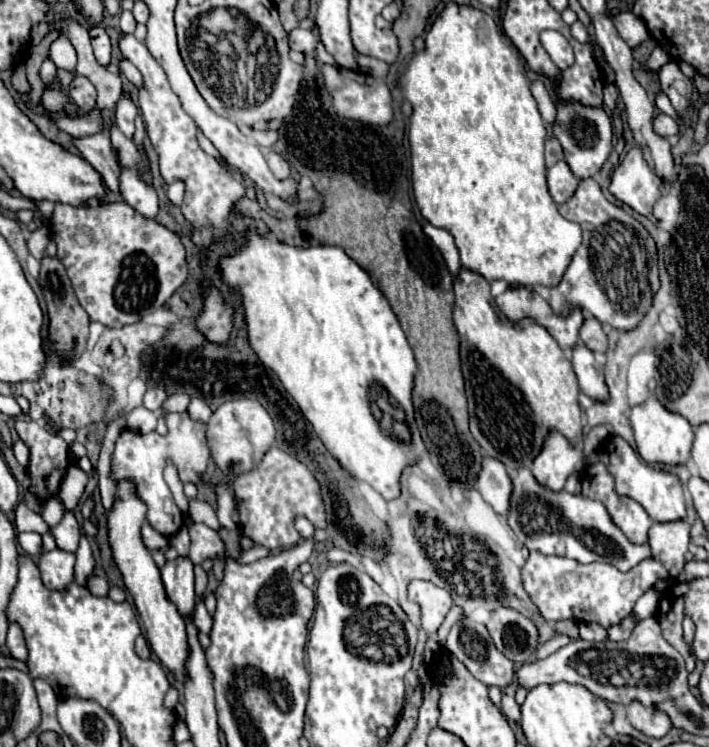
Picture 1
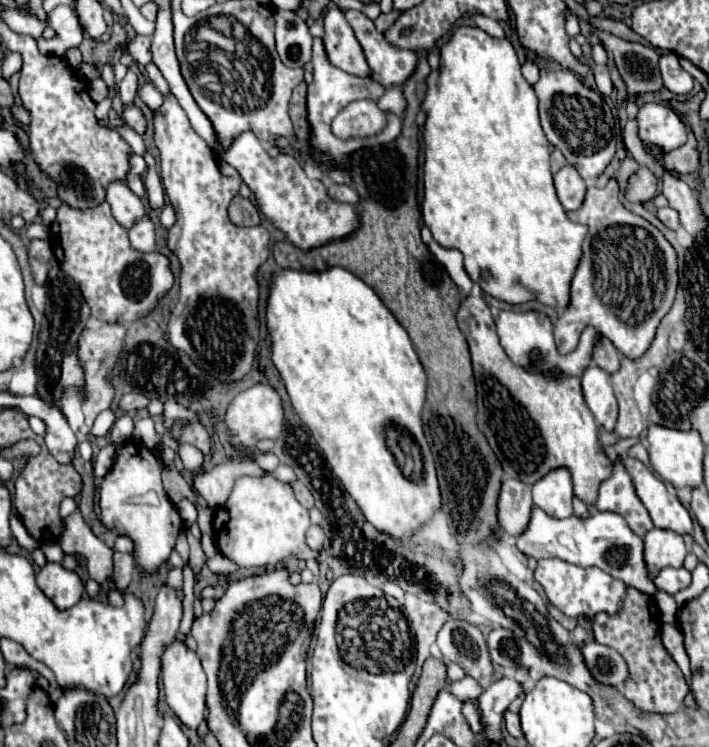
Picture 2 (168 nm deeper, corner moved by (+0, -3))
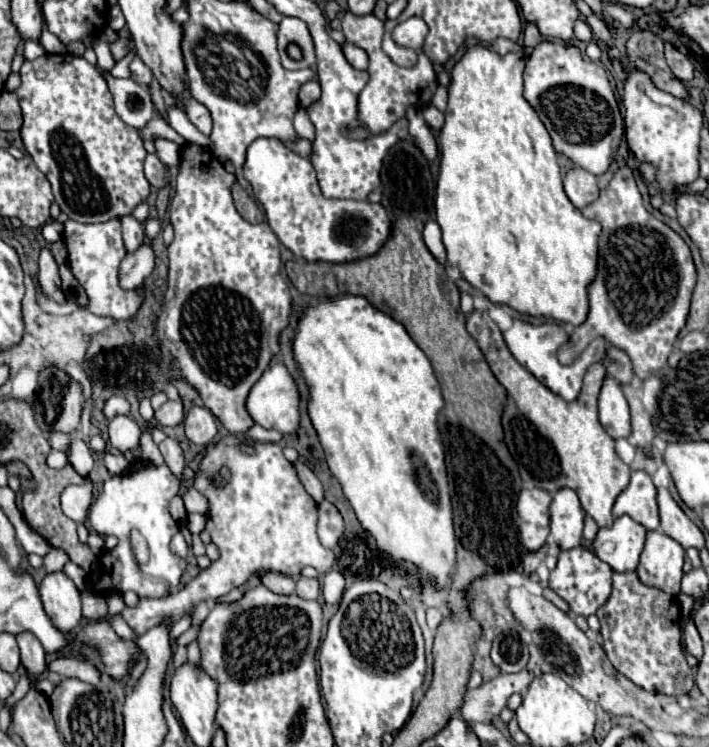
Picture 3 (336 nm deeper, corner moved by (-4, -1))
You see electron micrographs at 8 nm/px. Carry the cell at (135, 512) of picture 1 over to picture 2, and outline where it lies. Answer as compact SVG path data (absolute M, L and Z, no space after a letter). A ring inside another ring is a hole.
M173 641L163 653L161 679L163 679L163 691L165 691L167 705L181 719L183 725L195 731L199 723L205 719L205 691L207 691L205 671L201 669L201 661L197 653L189 651L183 641Z

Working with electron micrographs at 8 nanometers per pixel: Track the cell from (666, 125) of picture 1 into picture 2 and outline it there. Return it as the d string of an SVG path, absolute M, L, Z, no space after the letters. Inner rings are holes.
M643 103L637 113L637 135L645 147L659 147L669 153L685 145L687 127L669 105Z

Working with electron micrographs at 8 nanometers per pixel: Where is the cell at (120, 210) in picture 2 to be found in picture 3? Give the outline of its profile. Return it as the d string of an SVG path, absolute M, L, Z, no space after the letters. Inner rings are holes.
M123 215L121 227L123 227L123 241L125 241L127 251L135 251L145 241L143 223L139 223L133 215Z

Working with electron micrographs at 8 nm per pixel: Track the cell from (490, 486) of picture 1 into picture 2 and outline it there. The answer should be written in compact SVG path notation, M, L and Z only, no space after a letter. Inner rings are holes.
M503 479L499 495L499 525L513 537L519 537L529 525L533 509L531 487L517 479Z

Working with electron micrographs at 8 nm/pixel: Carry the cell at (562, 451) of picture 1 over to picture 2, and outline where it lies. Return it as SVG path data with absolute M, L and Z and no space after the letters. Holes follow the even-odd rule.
M555 469L533 485L533 501L551 517L565 519L573 515L573 483L567 469Z

